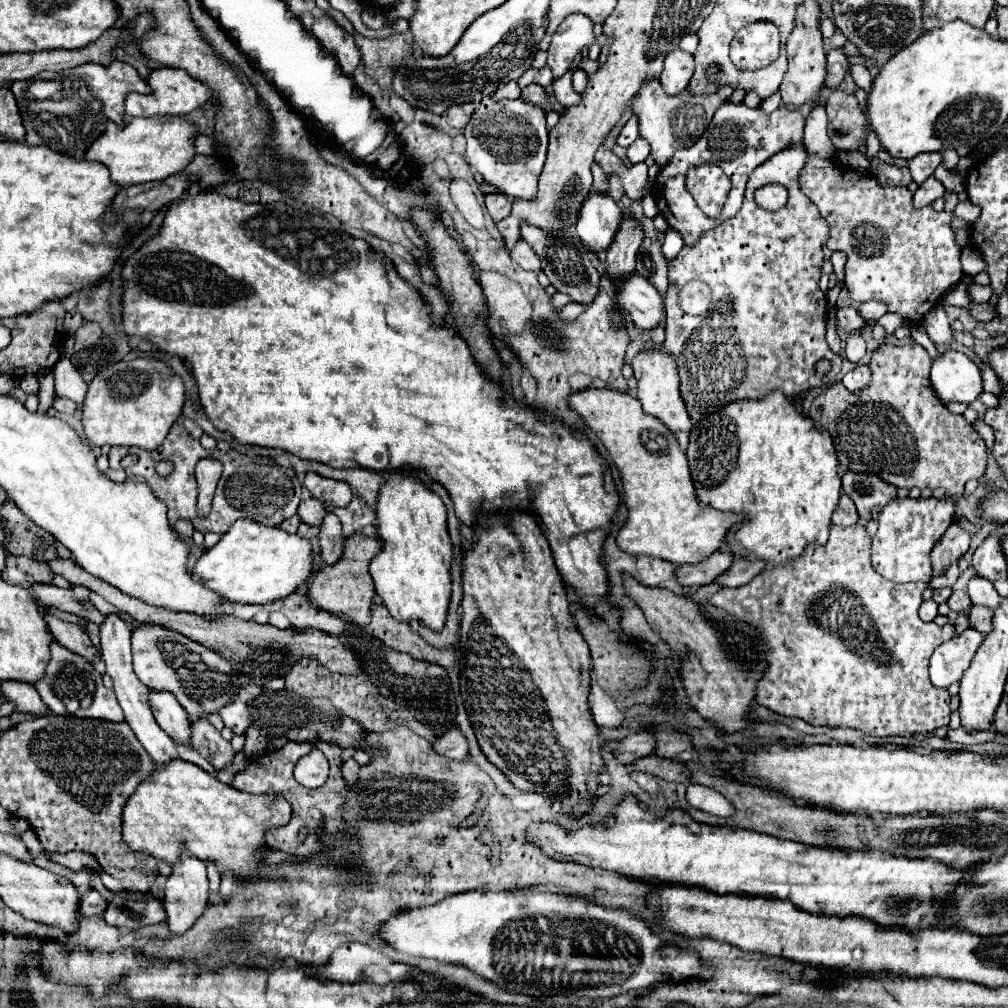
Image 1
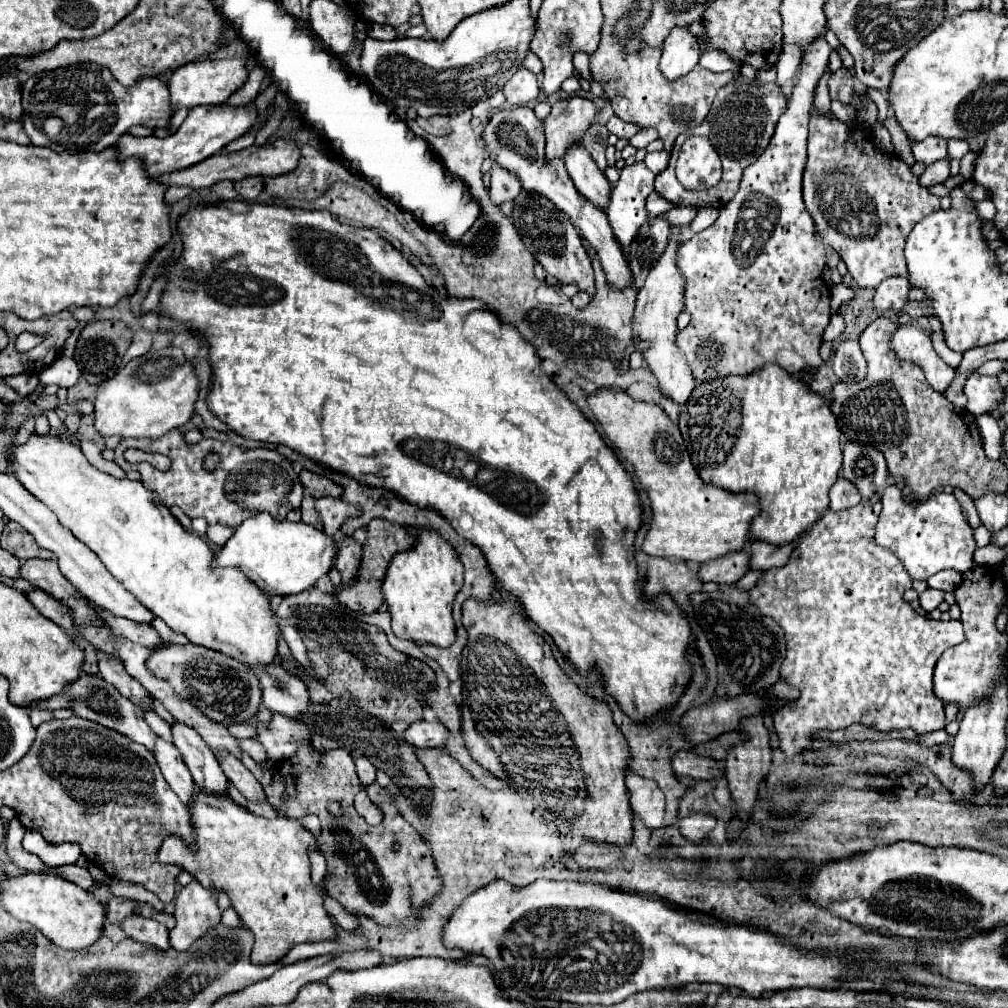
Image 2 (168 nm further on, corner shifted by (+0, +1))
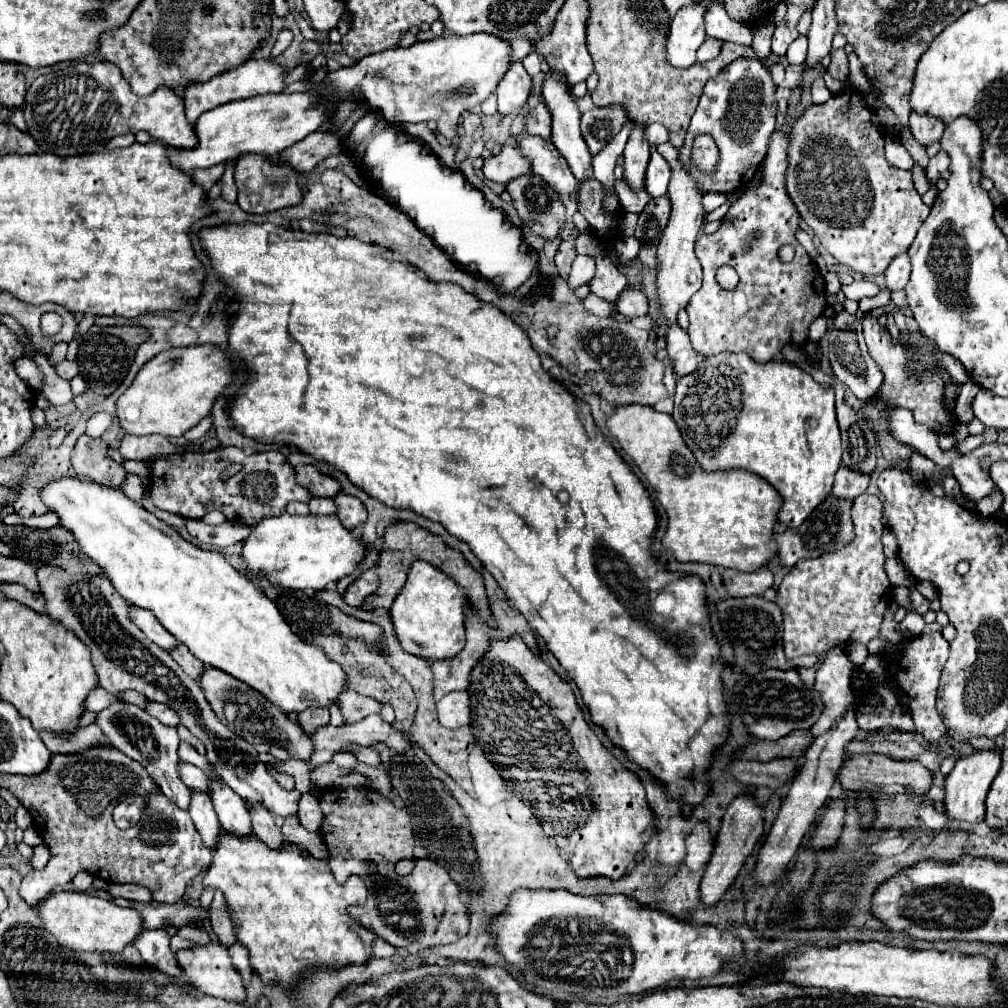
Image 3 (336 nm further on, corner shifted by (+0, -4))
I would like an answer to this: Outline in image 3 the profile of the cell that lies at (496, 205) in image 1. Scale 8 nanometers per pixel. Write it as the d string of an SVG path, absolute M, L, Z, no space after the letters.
M509 138L505 142L503 150L497 156L487 158L485 166L483 166L485 178L489 178L497 184L503 184L503 186L509 184L515 178L521 178L521 176L529 174L529 172L531 172L529 162L515 148L515 138Z

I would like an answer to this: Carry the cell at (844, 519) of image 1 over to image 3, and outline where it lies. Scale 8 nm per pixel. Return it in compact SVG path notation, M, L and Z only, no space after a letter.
M841 466L835 474L835 482L833 482L833 496L837 498L845 498L845 500L853 500L859 494L863 494L869 486L869 476L853 472L845 466Z

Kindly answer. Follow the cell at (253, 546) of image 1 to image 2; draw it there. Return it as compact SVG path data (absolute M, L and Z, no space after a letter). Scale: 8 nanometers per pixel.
M257 513L237 527L235 535L221 547L215 557L219 567L239 567L267 595L301 593L327 575L333 567L337 549L331 535L303 521L275 521L269 513Z

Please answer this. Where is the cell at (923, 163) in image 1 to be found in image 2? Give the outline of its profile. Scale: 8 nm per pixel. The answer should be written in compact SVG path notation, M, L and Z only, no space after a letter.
M927 137L923 141L913 141L913 155L917 161L923 161L925 165L931 165L937 159L947 157L947 141L941 137Z

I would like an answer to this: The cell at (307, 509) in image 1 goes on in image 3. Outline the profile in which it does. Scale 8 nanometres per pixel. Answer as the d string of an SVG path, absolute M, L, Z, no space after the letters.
M337 494L333 500L337 506L337 518L347 530L353 530L355 526L367 520L367 510L357 498L351 498L347 494Z

